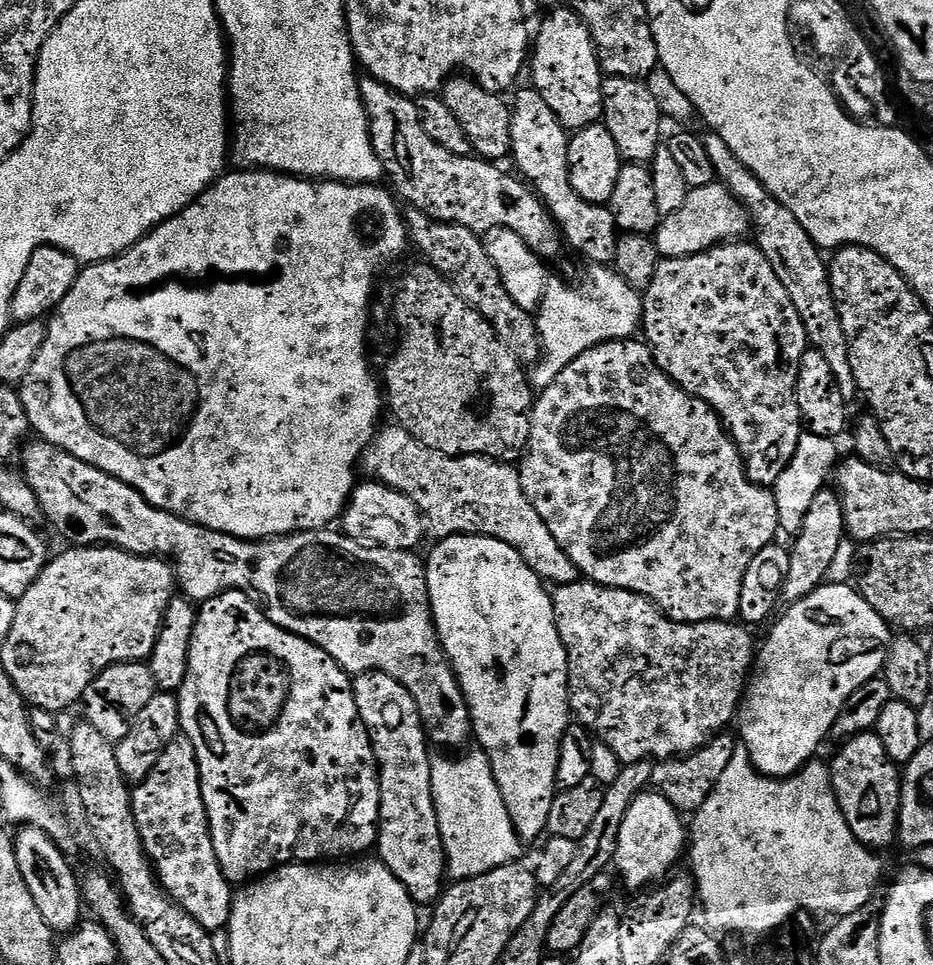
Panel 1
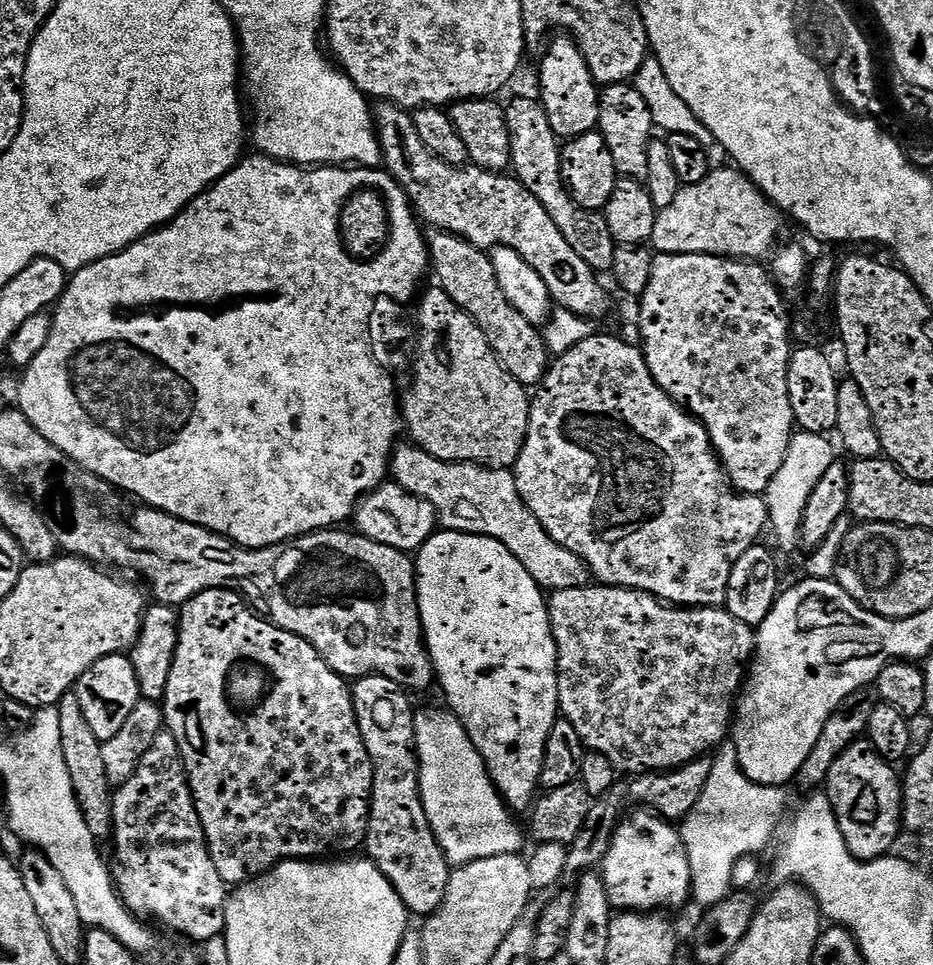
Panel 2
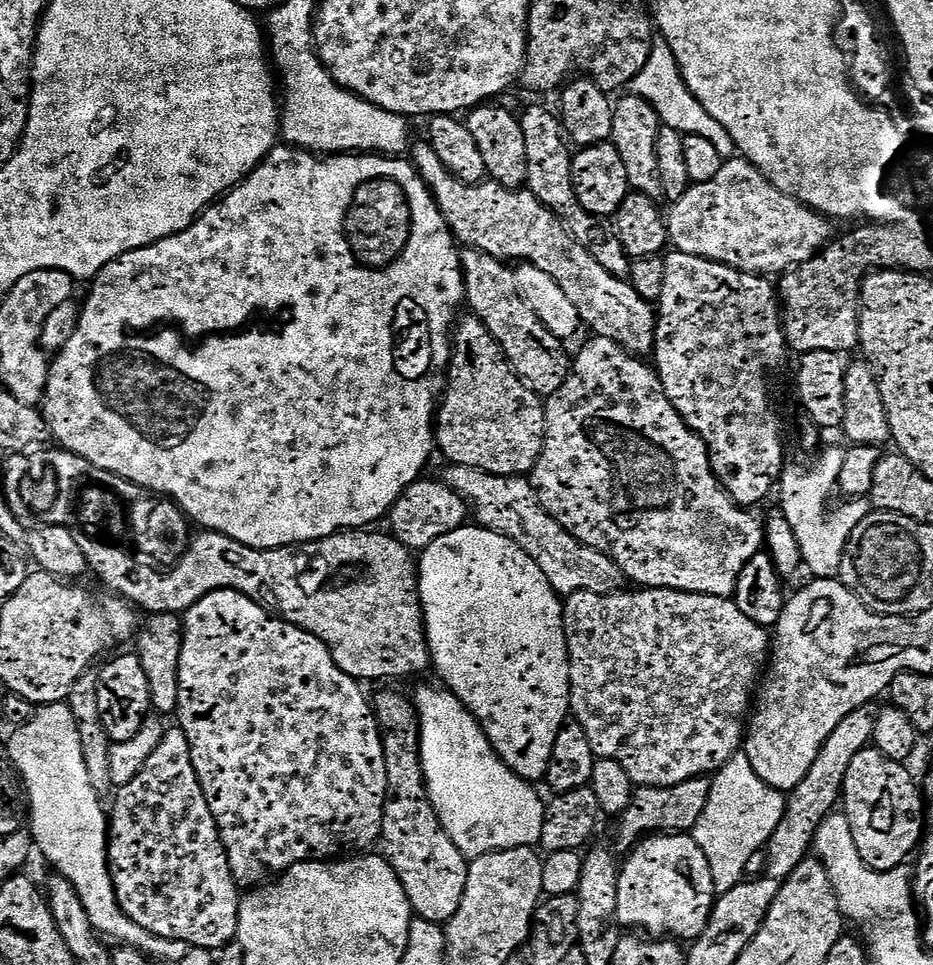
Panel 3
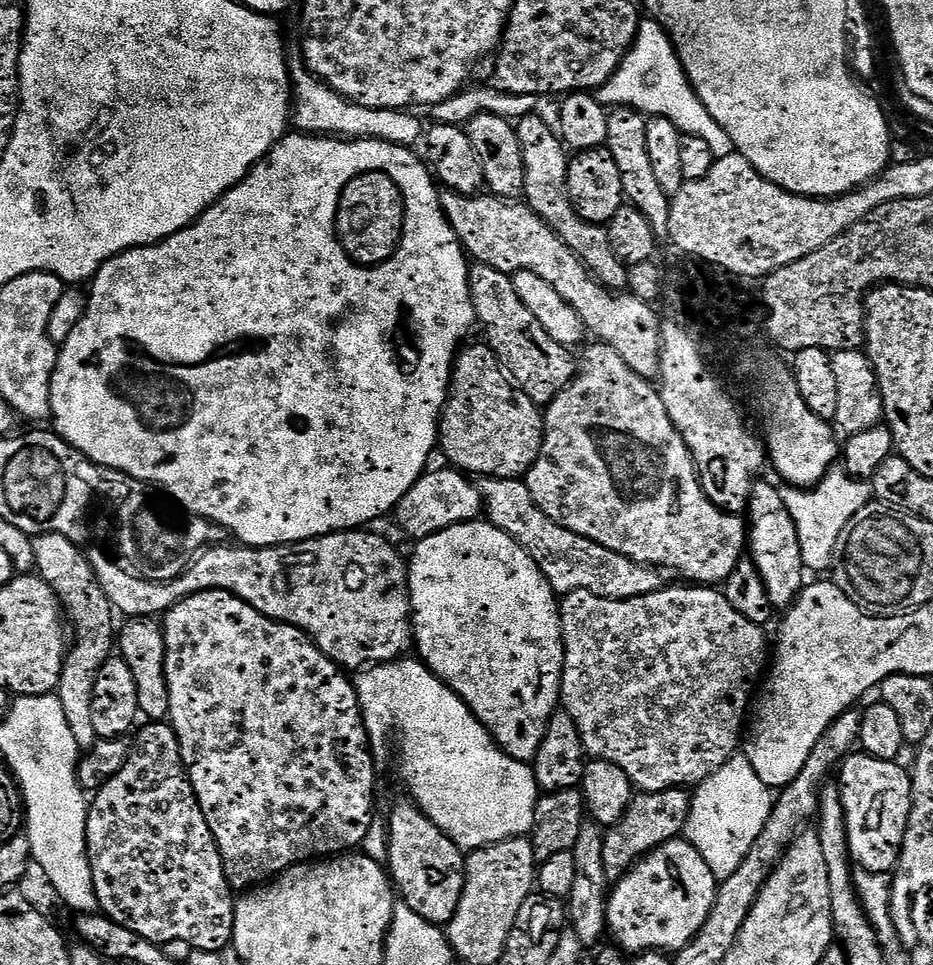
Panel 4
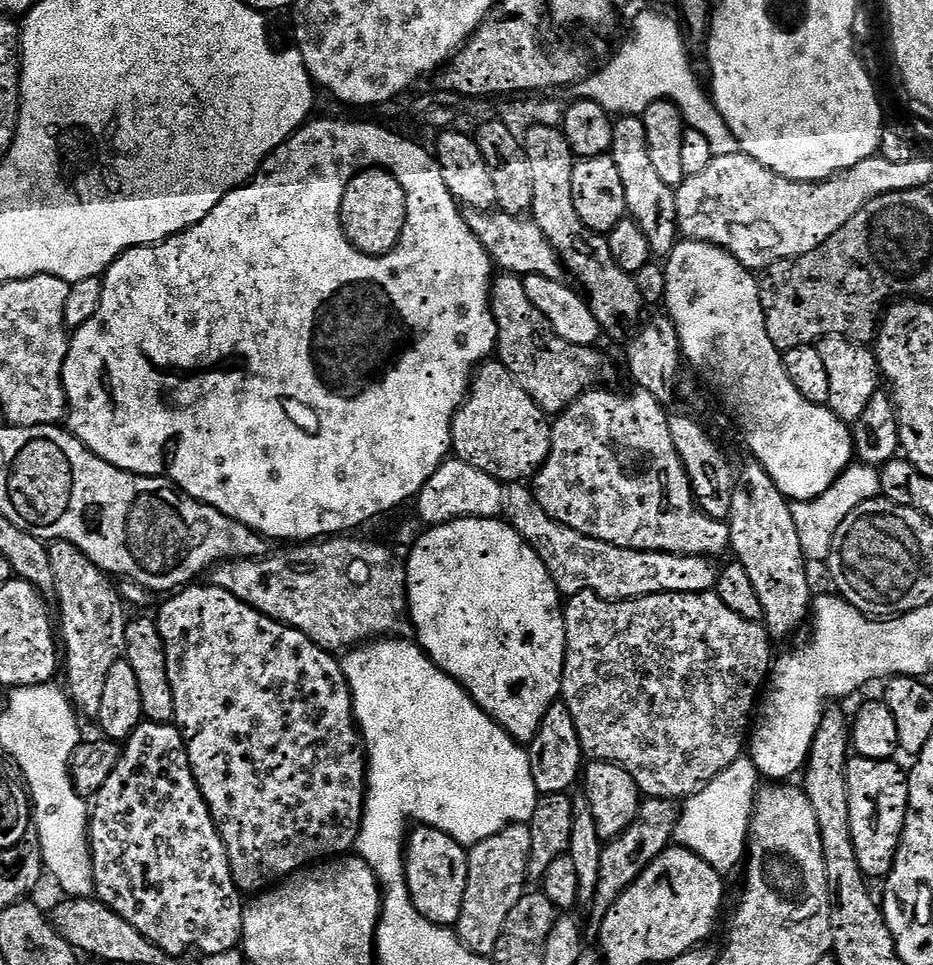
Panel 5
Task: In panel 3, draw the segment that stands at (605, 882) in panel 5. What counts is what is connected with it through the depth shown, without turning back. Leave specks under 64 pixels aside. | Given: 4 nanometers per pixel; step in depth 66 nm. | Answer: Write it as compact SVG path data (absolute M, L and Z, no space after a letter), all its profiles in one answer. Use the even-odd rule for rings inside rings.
M704 778L683 780L669 788L641 788L637 787L630 798L629 806L619 815L616 838L613 842L615 849L622 854L632 850L646 835L661 832L686 832L696 824L696 817L704 809L708 797L709 781Z

